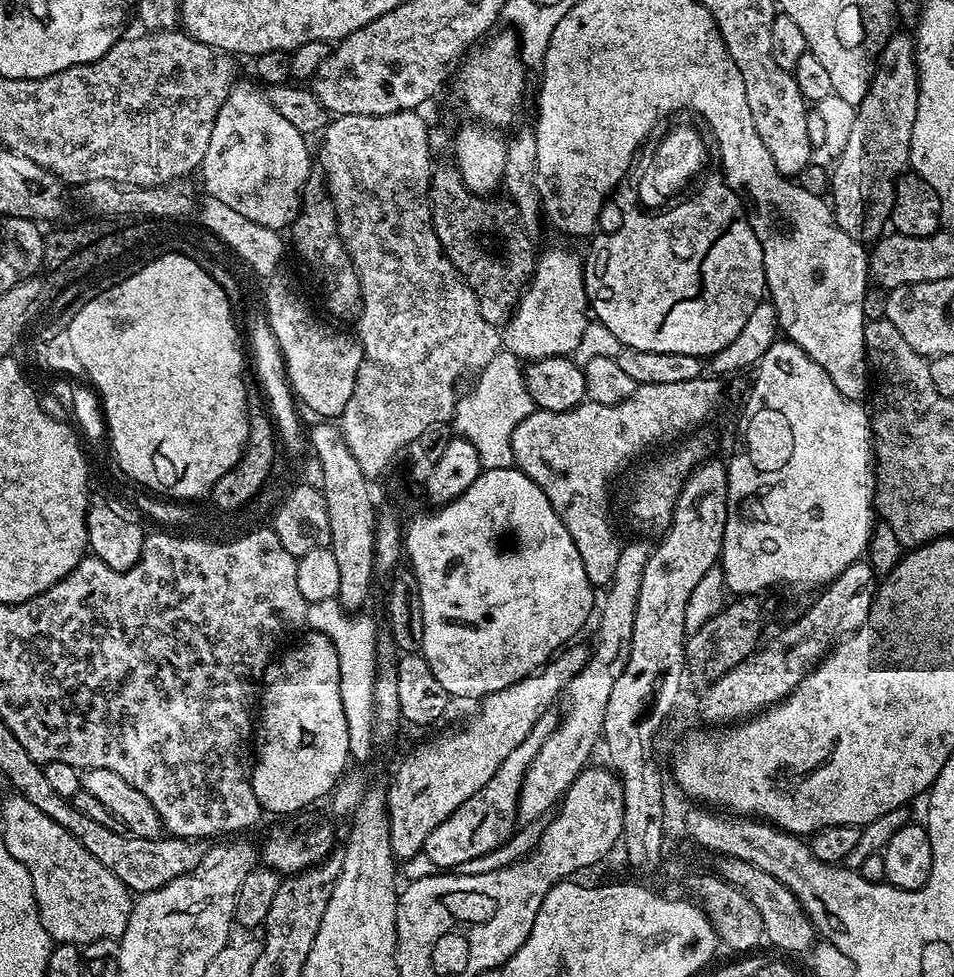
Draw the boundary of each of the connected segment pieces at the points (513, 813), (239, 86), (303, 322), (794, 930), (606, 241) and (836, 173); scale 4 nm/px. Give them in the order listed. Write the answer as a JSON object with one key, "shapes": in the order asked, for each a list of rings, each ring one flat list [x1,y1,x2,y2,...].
{"shapes":[[[550,711,538,718,534,730,530,730,530,734,526,734,526,738,522,738,519,746,508,755,506,762,502,762,502,766,494,770,494,778,490,778,490,782,486,782,486,786,478,790,478,794,470,794,470,798,466,798,466,802,462,802,462,806,458,806,458,810,454,810,450,818,438,825,430,838,426,838,422,852,425,857,428,855,429,862,436,867,433,869,463,869,460,868,463,864,468,864,471,860,494,851,499,844,507,842,508,835,515,830,516,824,518,825,520,791,526,778,526,770,530,770,530,764,534,762,534,756,538,754,542,742,546,742,546,738,556,727,556,715,555,711]],[[240,80,232,85,212,124,200,175,209,197,256,224,281,231,299,212,304,183,312,174,308,142,270,106,267,95,252,84]],[[276,284,269,290,266,315,273,336,280,344,287,381,299,403,317,412,320,418,338,418,344,402,350,398,353,379,360,369,362,353,357,337,324,325,284,284]],[[720,856,717,861,714,868,715,875,730,886,740,889,746,898,750,898,754,910,758,910,767,943,772,943,774,947,781,948,784,952,805,951,807,953,813,947,818,933,811,918,804,913,799,896,792,893,786,886,782,886,778,878,766,874,766,870,759,868,757,864,751,864,733,856]],[[724,178,708,180,689,200,674,205,669,212,657,211,655,213,657,216,651,216,653,214,651,211,641,207,637,199,637,189,632,184,628,185,628,182,621,183,617,187,614,193,615,199,616,208,620,211,620,225,617,226,616,232,610,233,609,236,598,237,599,235,597,235,591,241,593,244,592,249,588,252,588,261,584,265,582,264,584,298,591,315,602,327,610,330,610,334,614,334,614,338,618,338,621,346,633,348,639,352,669,352,670,354,690,354,701,358,711,358,715,352,722,350,730,342,734,342,734,338,738,338,742,326,746,326,746,318,750,318,750,310,754,310,754,306,758,306,761,300,765,299,766,265,762,262,762,246,750,226,744,202,740,195,733,190,732,185]],[[896,30,889,36,886,46,879,54,876,73,870,82,870,90,866,94,866,98,862,98,862,102,856,105,854,127,846,142,846,150,842,150,842,154,835,157,836,169,832,168,830,172,832,218,840,227,841,232,847,234,849,240,868,246,885,235,892,219,896,181,909,163,908,151,912,141,917,110,916,41,911,31]]]}

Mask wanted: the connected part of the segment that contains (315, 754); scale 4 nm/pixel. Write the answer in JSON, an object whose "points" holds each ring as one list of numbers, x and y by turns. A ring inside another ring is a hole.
{"points":[[309,631,308,637,296,644,284,657,273,659,269,663,268,668,264,671,262,681,262,703,258,708,258,727,254,732,254,767,252,770,252,785,256,791,256,797,260,803,261,809,268,808,308,808,312,804,312,800,316,800,320,796,320,792,324,794,331,793,336,783,345,775,344,767,350,764,348,751,350,750,350,730,346,722,346,710,342,706,342,694,340,693,340,671,338,670,338,654,336,647,328,636,324,636,321,632]]}

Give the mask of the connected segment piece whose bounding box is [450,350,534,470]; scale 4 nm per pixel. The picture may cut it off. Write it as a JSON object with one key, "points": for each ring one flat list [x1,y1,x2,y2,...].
{"points":[[501,350,475,377,476,385,466,396,456,401,456,409,450,421,459,439,470,442,478,452,480,467,484,470,508,470,513,467,512,434,518,422,534,410,530,394,526,390,524,369,513,352]]}

